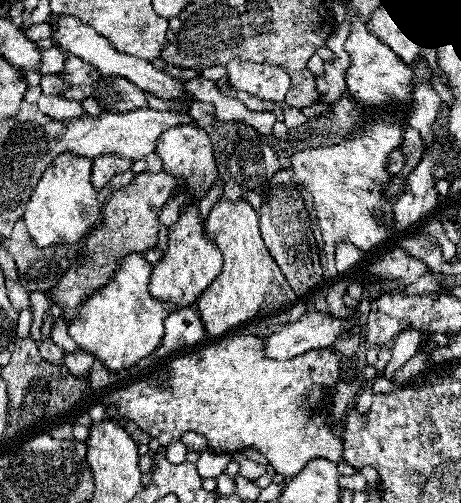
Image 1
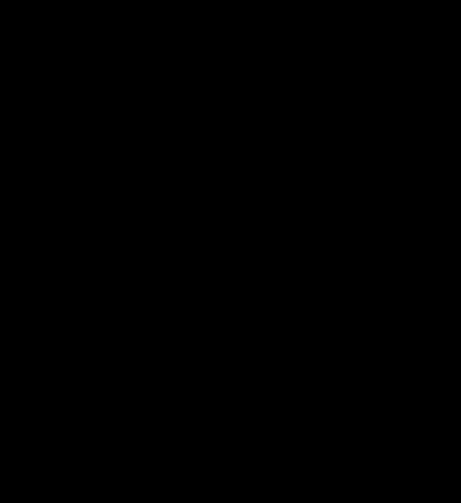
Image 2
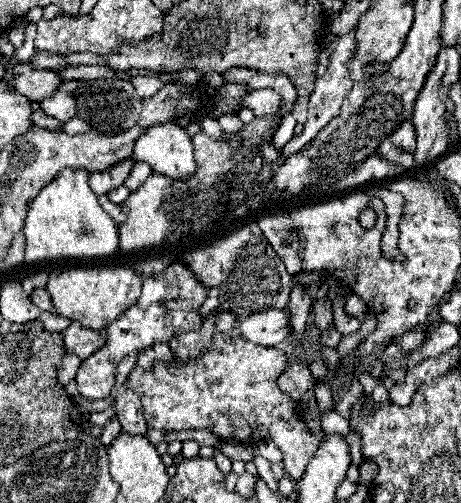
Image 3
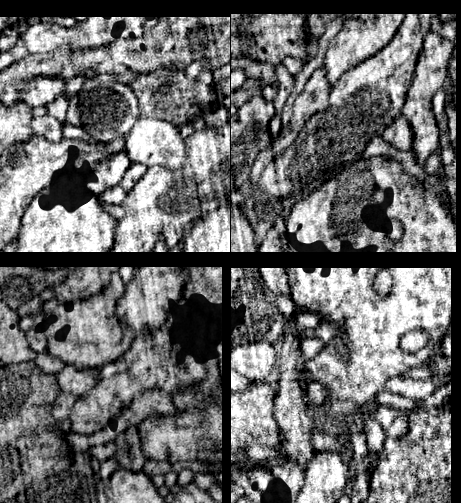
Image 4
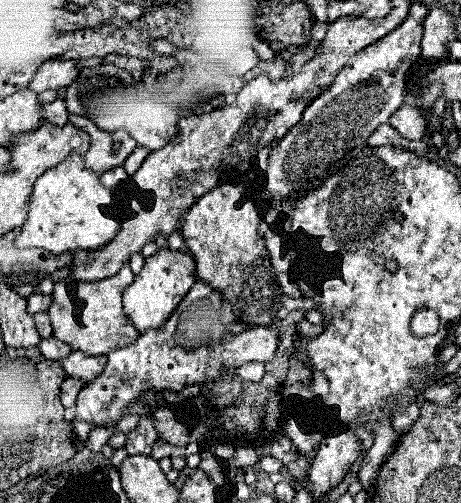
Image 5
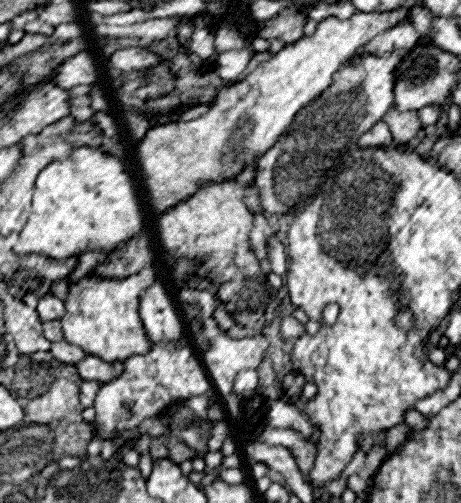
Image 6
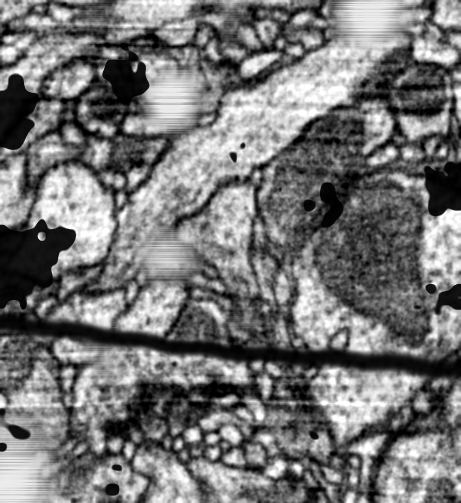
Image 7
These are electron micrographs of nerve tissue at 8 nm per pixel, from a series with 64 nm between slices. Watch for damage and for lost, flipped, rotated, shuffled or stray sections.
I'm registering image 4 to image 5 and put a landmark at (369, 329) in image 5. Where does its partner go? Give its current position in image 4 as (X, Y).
(359, 345)

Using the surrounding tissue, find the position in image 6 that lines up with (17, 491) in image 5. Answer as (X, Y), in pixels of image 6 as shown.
(37, 484)

